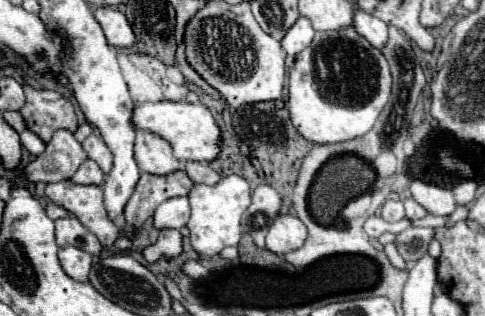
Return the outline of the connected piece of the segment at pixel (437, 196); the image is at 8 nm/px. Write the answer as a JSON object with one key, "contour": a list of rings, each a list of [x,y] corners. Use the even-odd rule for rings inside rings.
{"contour":[[[409,177],[411,178],[409,181],[409,198],[415,198],[415,200],[427,210],[427,216],[423,216],[423,218],[419,218],[419,220],[410,220],[412,225],[409,228],[433,228],[433,230],[435,230],[437,226],[446,224],[448,217],[455,210],[455,199],[453,192],[451,192],[453,189],[451,187],[425,184],[425,182],[421,182],[419,179]],[[431,216],[439,216],[438,221],[436,220],[436,222],[430,223],[428,219]]]}

